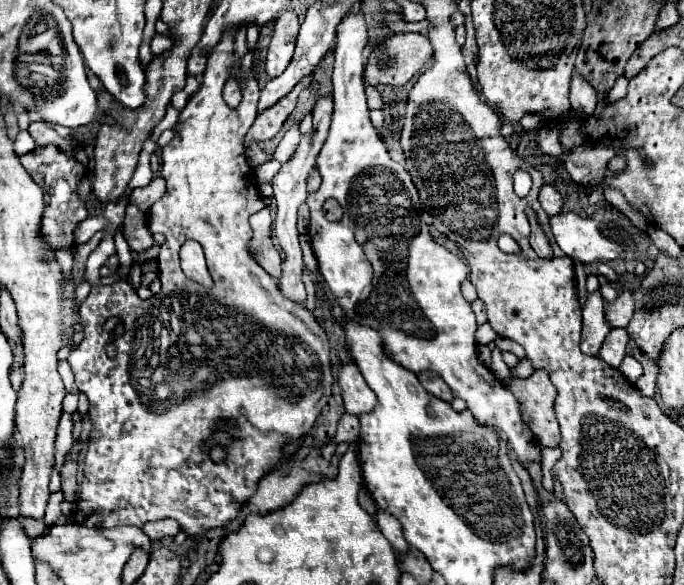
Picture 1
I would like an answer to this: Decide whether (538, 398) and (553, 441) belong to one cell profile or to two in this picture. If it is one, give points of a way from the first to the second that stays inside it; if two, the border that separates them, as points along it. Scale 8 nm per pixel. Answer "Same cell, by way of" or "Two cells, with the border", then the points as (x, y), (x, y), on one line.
Same cell, by way of (543, 408), (546, 436)

